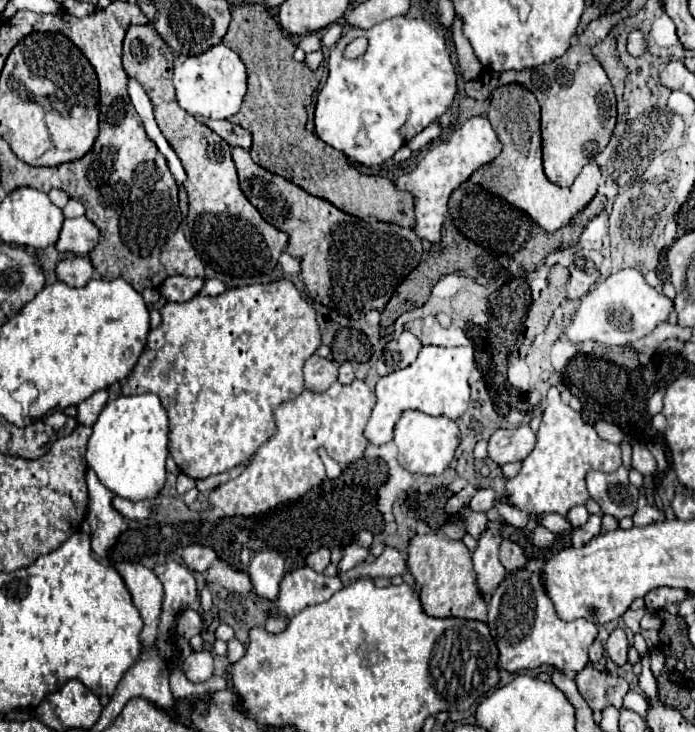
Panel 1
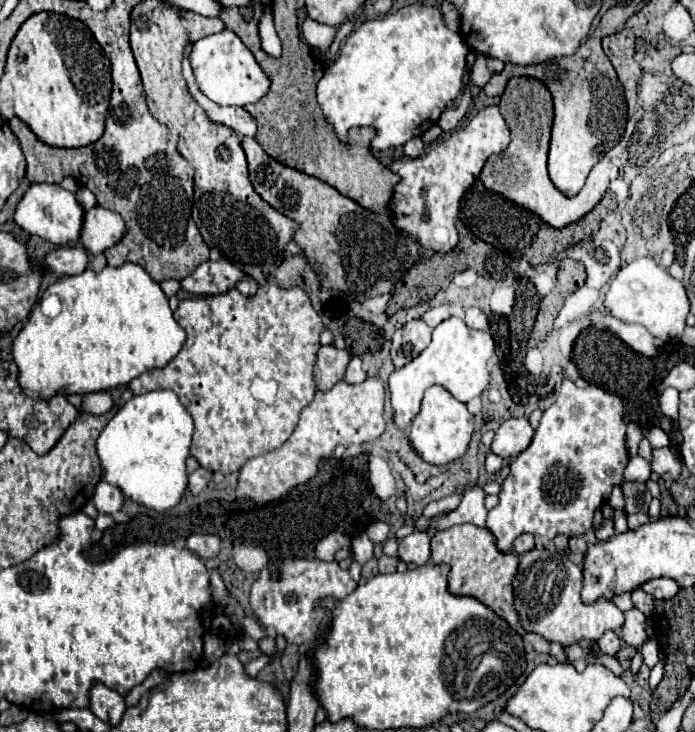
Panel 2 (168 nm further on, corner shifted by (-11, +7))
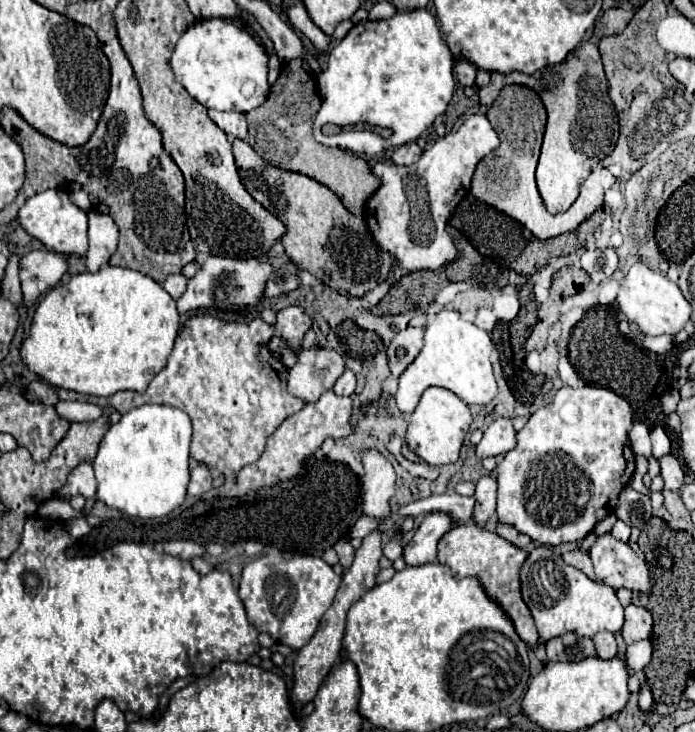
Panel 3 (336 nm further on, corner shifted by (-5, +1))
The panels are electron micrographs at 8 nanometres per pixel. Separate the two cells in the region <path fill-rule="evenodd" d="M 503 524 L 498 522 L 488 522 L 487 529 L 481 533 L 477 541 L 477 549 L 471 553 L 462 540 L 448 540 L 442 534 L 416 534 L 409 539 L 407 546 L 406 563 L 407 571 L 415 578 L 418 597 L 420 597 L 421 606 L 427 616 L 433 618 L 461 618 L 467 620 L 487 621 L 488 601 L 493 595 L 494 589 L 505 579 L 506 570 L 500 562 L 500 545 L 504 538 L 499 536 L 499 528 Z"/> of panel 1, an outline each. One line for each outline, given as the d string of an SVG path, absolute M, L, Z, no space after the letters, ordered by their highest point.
M488 522L487 529L481 533L477 541L477 549L472 553L472 562L476 574L475 587L489 601L494 589L505 579L506 570L500 562L500 545L504 538L499 536L499 528L503 524Z
M416 534L407 546L407 571L415 578L418 597L427 616L487 621L488 601L475 587L472 553L462 540L448 540L442 534Z

